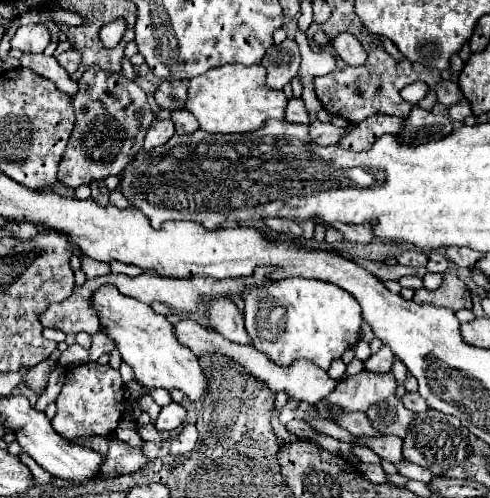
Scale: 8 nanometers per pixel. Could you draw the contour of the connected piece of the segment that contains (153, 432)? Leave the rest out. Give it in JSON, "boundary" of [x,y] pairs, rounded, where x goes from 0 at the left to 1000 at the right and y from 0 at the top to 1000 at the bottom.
{"boundary":[[[302,849],[300,853],[292,857],[284,857],[282,867],[294,886],[306,886],[306,888],[316,890],[324,898],[329,896],[331,892],[329,873],[320,865],[320,861],[306,849]]]}

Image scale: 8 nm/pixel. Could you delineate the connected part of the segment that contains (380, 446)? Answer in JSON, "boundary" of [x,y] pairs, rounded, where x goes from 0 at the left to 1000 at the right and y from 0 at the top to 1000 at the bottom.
{"boundary":[[[733,876],[729,892],[757,900],[790,928],[818,928],[818,880],[810,876]]]}

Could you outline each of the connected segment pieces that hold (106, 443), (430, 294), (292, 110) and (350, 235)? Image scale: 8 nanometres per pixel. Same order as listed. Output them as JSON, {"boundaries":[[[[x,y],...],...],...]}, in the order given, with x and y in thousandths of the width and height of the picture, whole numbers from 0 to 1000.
{"boundaries":[[[[165,880],[153,884],[165,896],[178,896],[194,908],[206,908],[214,916],[214,932],[206,940],[206,956],[247,956],[284,944],[288,936],[300,932],[300,920],[288,904],[276,904],[271,896],[247,888],[247,884],[227,884],[227,880]]],[[[904,546],[904,566],[892,582],[867,582],[867,578],[847,582],[843,602],[863,610],[908,614],[924,627],[941,618],[961,618],[961,586],[949,582],[949,566],[920,546]]],[[[594,197],[586,209],[586,245],[598,249],[631,249],[631,225],[622,221],[622,209],[614,197]]],[[[684,446],[684,450],[671,450],[671,458],[688,458],[704,482],[724,486],[724,490],[761,486],[761,454],[753,454],[753,446],[745,454],[704,454],[700,446]]]]}

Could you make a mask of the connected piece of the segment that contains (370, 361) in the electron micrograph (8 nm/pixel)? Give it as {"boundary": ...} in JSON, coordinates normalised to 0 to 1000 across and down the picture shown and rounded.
{"boundary":[[[778,695],[773,707],[757,711],[745,723],[745,743],[753,747],[798,747],[798,731],[802,731],[802,707],[794,703],[794,695]]]}

